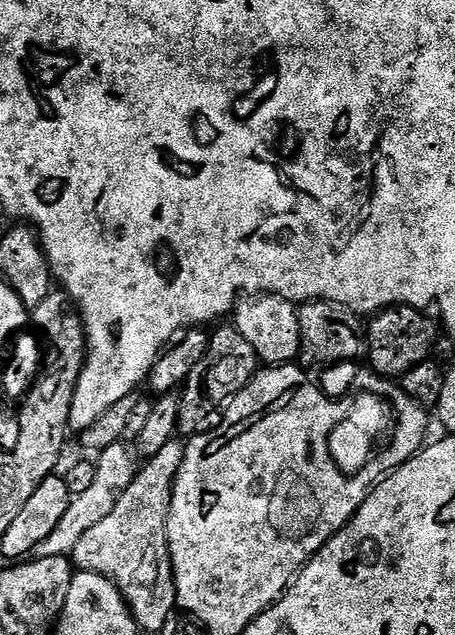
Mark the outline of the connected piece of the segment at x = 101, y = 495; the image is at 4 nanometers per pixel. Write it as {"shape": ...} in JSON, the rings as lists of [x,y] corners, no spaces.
{"shape":[[[118,441],[110,448],[99,451],[98,457],[95,459],[96,471],[90,489],[73,497],[70,508],[66,508],[66,516],[62,516],[62,520],[55,526],[54,532],[50,532],[50,536],[46,536],[46,540],[42,540],[42,544],[38,544],[34,551],[35,557],[71,555],[74,544],[78,544],[78,540],[90,528],[94,528],[94,524],[98,524],[103,517],[108,516],[114,510],[114,504],[118,504],[122,492],[126,492],[126,488],[130,488],[130,484],[136,479],[138,469],[137,455],[129,447],[128,451],[124,445],[123,441]]]}

